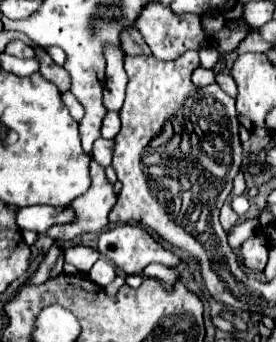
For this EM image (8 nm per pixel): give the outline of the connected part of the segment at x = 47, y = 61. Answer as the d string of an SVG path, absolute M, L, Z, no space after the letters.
M36 50L36 60L40 62L40 72L42 72L42 76L44 78L48 78L50 82L54 82L62 92L68 92L70 90L70 74L62 68L62 66L58 66L58 64L54 64L52 62L52 58L44 52L44 50Z

